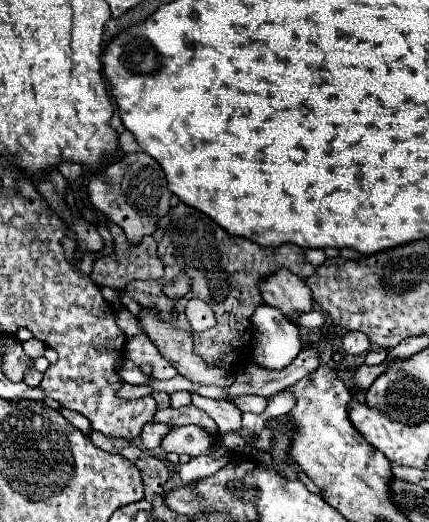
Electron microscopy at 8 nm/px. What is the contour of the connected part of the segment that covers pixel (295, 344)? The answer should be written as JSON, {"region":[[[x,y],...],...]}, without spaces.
{"region":[[[259,305],[253,323],[253,359],[259,367],[279,371],[299,355],[303,349],[299,325],[291,323],[279,309]]]}

